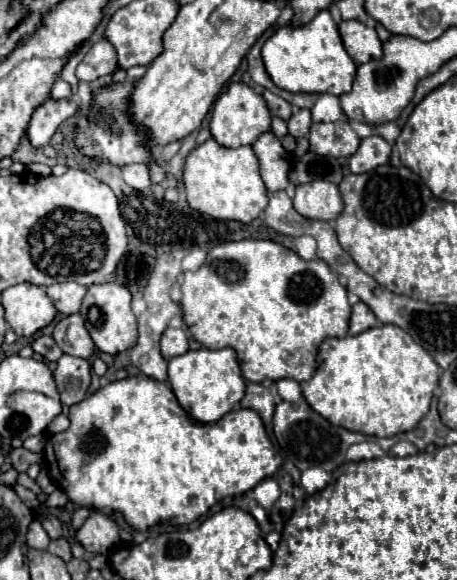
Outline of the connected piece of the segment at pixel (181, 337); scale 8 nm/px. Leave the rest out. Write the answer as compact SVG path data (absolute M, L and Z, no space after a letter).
M168 327L162 335L160 341L160 351L164 355L164 359L172 359L176 355L184 355L184 351L188 351L188 337L182 329L172 329Z

